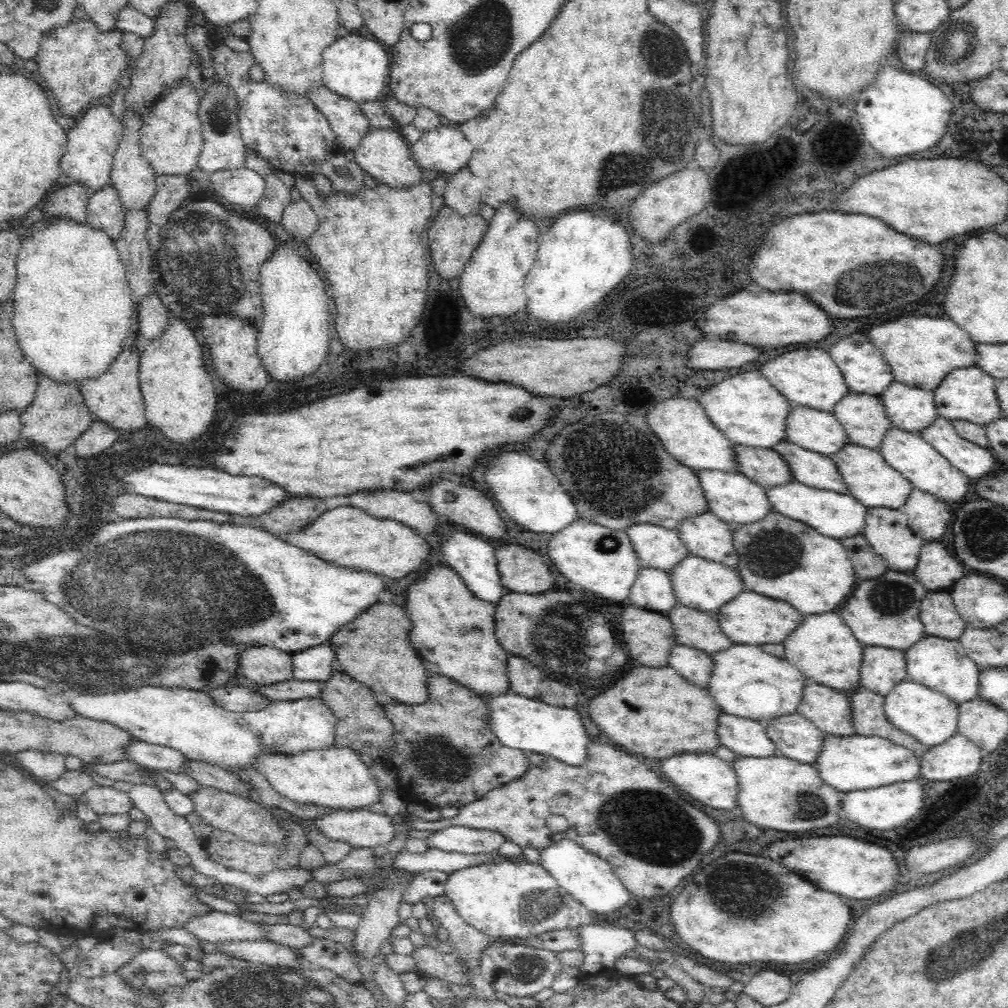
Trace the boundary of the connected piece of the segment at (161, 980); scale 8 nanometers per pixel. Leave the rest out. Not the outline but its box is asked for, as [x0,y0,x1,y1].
[117,947,189,992]

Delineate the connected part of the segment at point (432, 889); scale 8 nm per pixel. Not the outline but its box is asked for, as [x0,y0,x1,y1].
[403,870,449,905]

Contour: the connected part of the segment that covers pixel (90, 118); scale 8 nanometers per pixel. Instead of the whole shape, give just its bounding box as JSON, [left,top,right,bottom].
[61,106,122,190]

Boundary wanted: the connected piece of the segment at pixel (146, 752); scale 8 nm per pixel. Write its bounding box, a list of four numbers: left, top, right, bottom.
[124,740,186,774]

